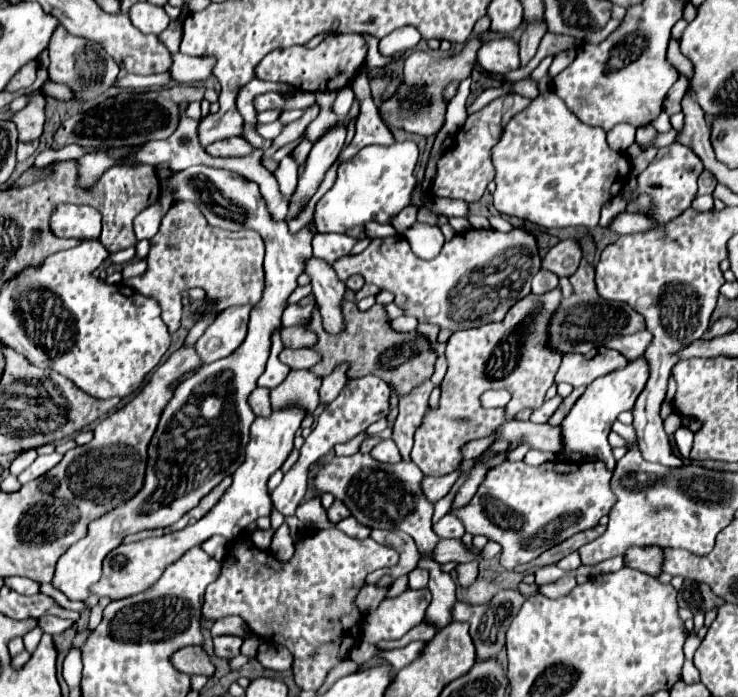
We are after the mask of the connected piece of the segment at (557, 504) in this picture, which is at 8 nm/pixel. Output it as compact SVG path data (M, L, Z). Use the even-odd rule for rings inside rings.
M505 462L495 468L489 468L483 482L479 484L475 496L467 506L453 508L455 514L467 532L483 534L489 540L495 540L503 546L501 552L501 566L513 570L519 564L535 560L547 548L575 536L577 532L589 530L597 526L599 518L609 514L616 502L616 496L609 488L611 472L607 470L605 462L545 462L543 466L527 466L525 462Z

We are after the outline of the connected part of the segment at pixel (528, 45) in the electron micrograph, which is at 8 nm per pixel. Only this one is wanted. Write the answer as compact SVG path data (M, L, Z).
M529 24L521 36L519 42L519 56L521 56L521 68L525 68L529 64L529 60L535 56L537 46L543 38L543 34L547 32L545 24Z

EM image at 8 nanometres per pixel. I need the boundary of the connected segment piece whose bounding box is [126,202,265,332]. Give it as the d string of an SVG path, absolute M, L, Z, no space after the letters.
M175 202L163 216L159 232L151 238L151 250L147 258L147 272L143 276L129 279L126 284L135 291L151 297L161 306L161 318L169 332L175 332L181 322L181 290L201 286L207 290L207 298L219 300L219 310L233 305L256 305L263 298L265 272L263 272L263 238L253 230L229 232L217 230L207 224L199 208L191 208L189 202Z

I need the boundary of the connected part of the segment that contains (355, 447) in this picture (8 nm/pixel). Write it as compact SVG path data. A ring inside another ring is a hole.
M361 432L361 434L355 436L353 440L349 440L349 442L345 442L345 444L337 444L337 446L335 446L335 454L337 454L337 456L351 456L351 454L359 452L359 446L361 446L361 442L363 442L367 436L369 436L367 432Z

